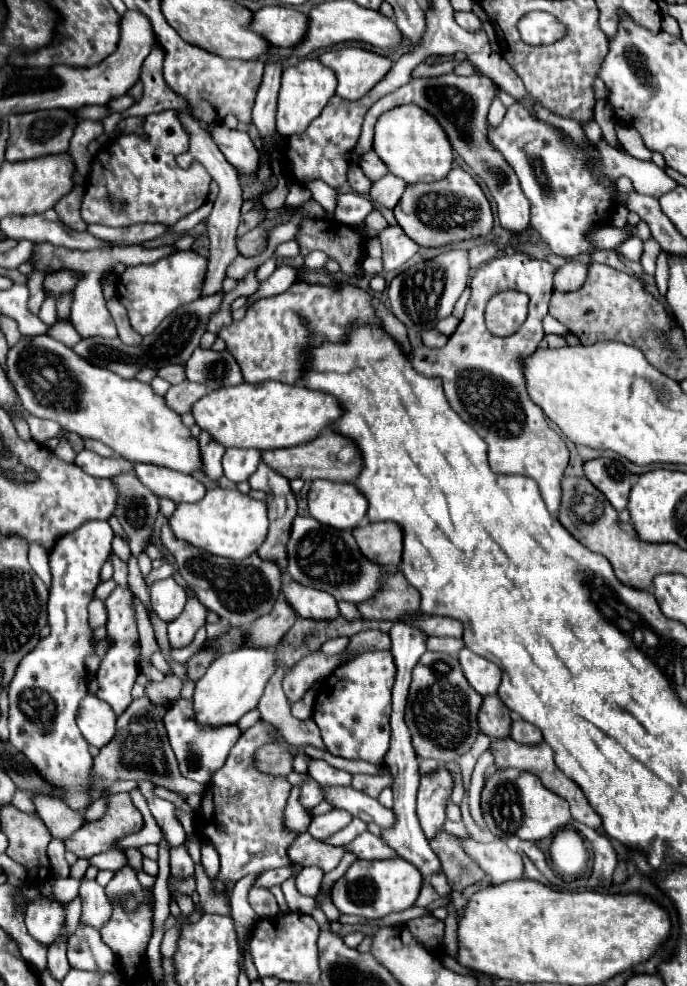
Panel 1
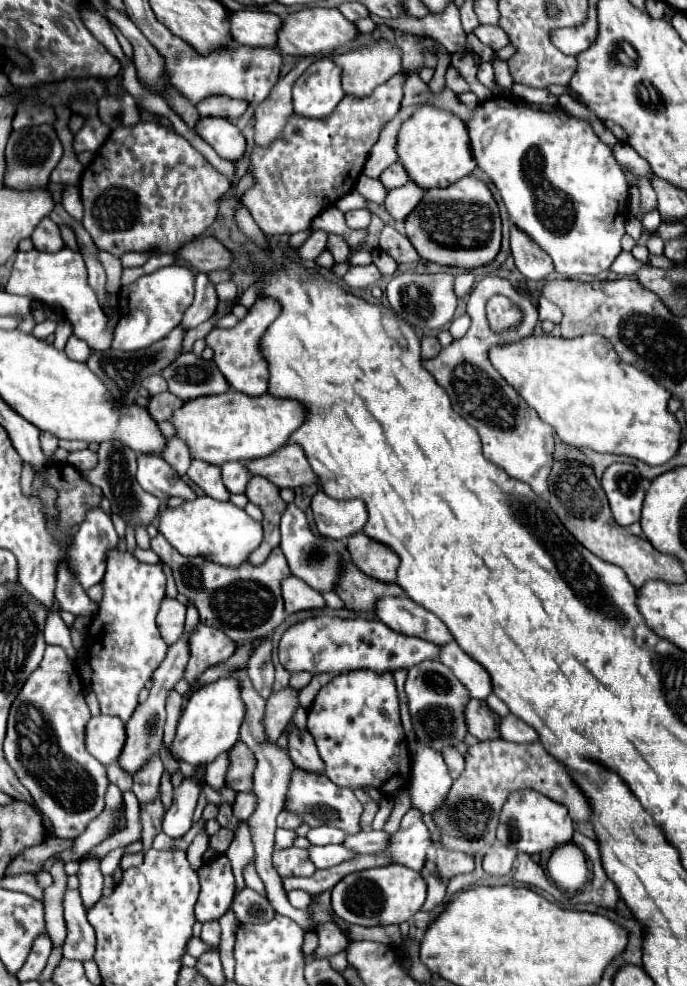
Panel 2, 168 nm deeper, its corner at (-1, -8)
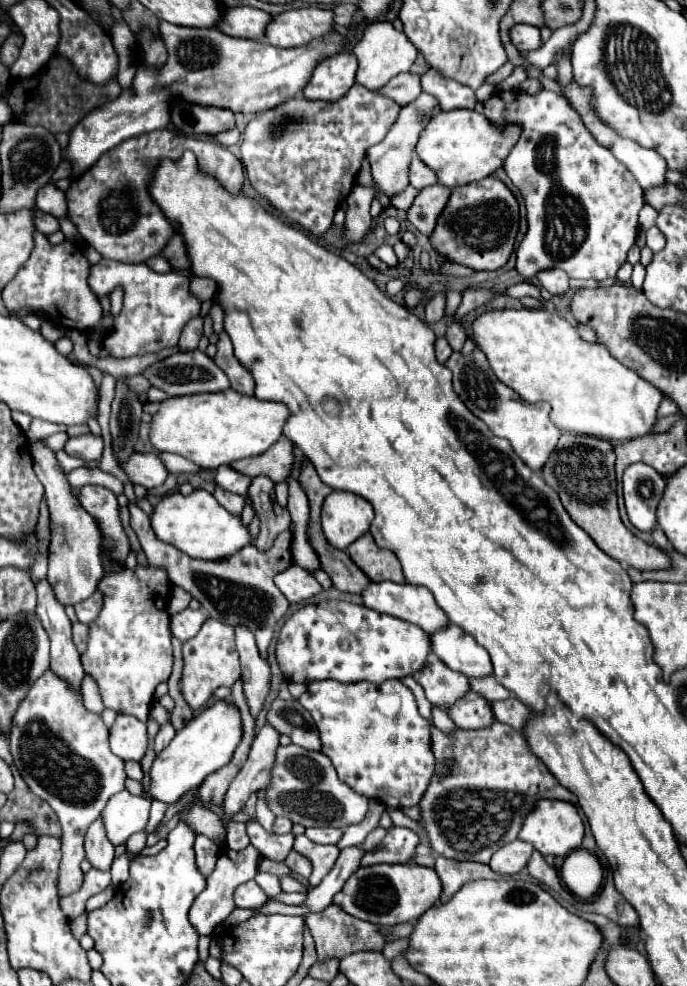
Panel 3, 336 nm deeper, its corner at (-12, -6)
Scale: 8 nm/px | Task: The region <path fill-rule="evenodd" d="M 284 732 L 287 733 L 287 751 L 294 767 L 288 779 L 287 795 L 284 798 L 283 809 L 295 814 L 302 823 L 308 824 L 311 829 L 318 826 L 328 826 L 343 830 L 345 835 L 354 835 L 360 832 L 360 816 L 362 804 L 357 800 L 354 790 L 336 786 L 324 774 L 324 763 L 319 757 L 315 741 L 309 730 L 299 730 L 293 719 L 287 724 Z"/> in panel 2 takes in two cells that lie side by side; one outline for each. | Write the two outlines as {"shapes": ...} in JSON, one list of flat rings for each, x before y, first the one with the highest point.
{"shapes":[[[291,719,284,732,289,739,286,749,294,767,302,767,307,771,324,771,323,760,319,757,319,751,309,730,299,730]],[[292,767,282,811,295,814,302,823,308,824,311,829,328,826,343,830,345,835,357,834,360,832,362,810,362,804,355,797,354,790,336,786,327,778,324,771,307,771,302,767]]]}

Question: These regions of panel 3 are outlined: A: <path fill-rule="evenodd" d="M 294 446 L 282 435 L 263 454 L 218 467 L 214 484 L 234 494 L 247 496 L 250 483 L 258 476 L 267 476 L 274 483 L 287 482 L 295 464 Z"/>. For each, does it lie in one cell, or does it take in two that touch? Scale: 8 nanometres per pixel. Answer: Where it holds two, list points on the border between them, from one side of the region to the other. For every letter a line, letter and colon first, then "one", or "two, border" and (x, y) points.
A: two, border (229, 465), (241, 472), (252, 478)

